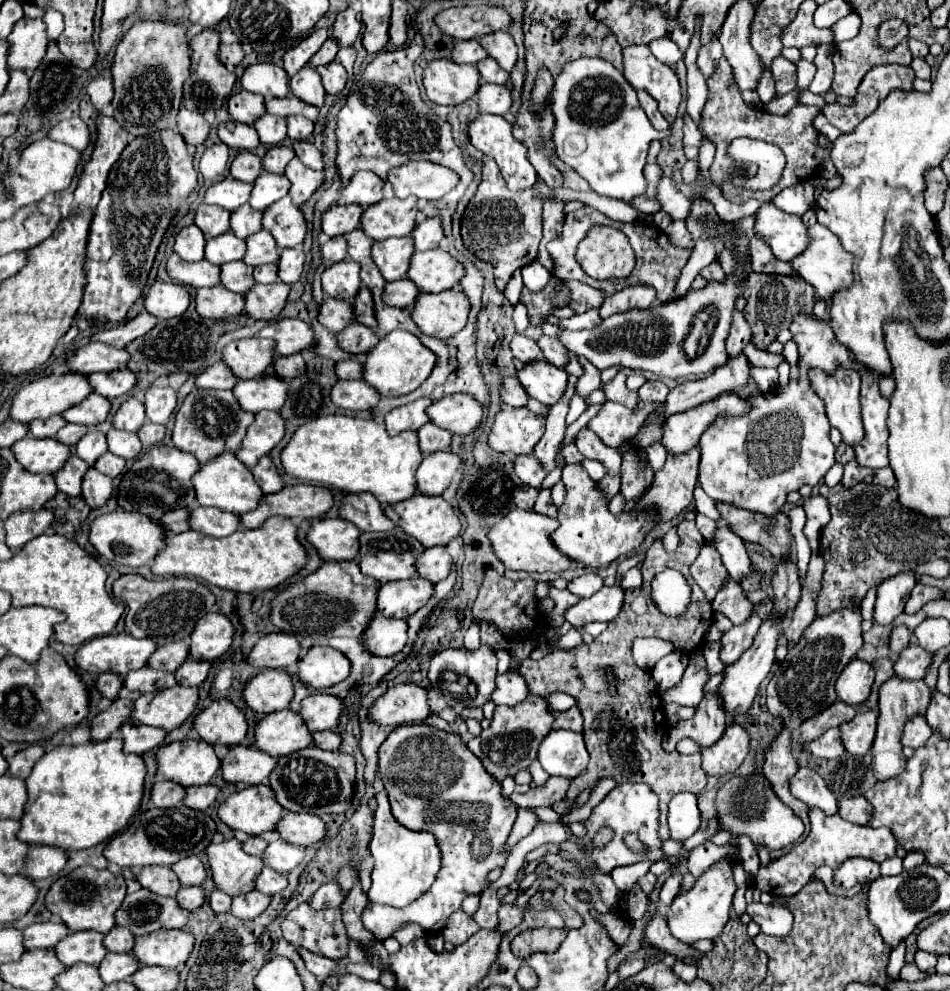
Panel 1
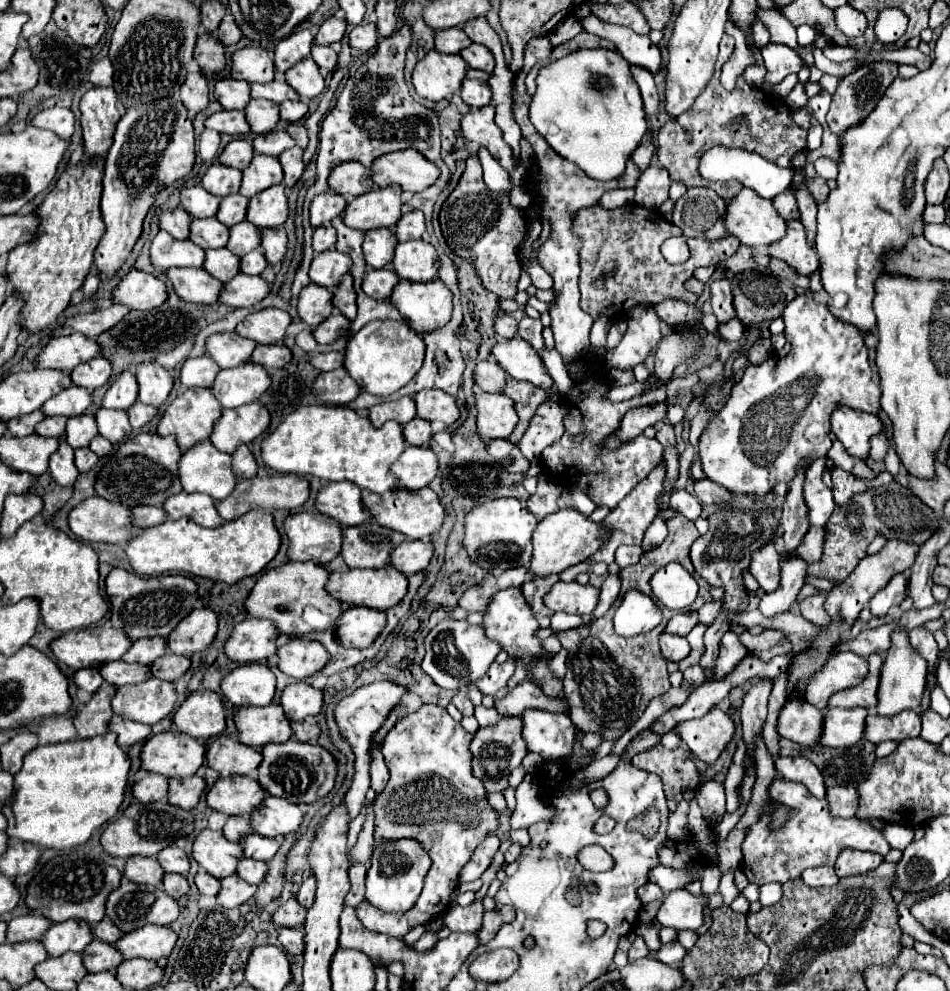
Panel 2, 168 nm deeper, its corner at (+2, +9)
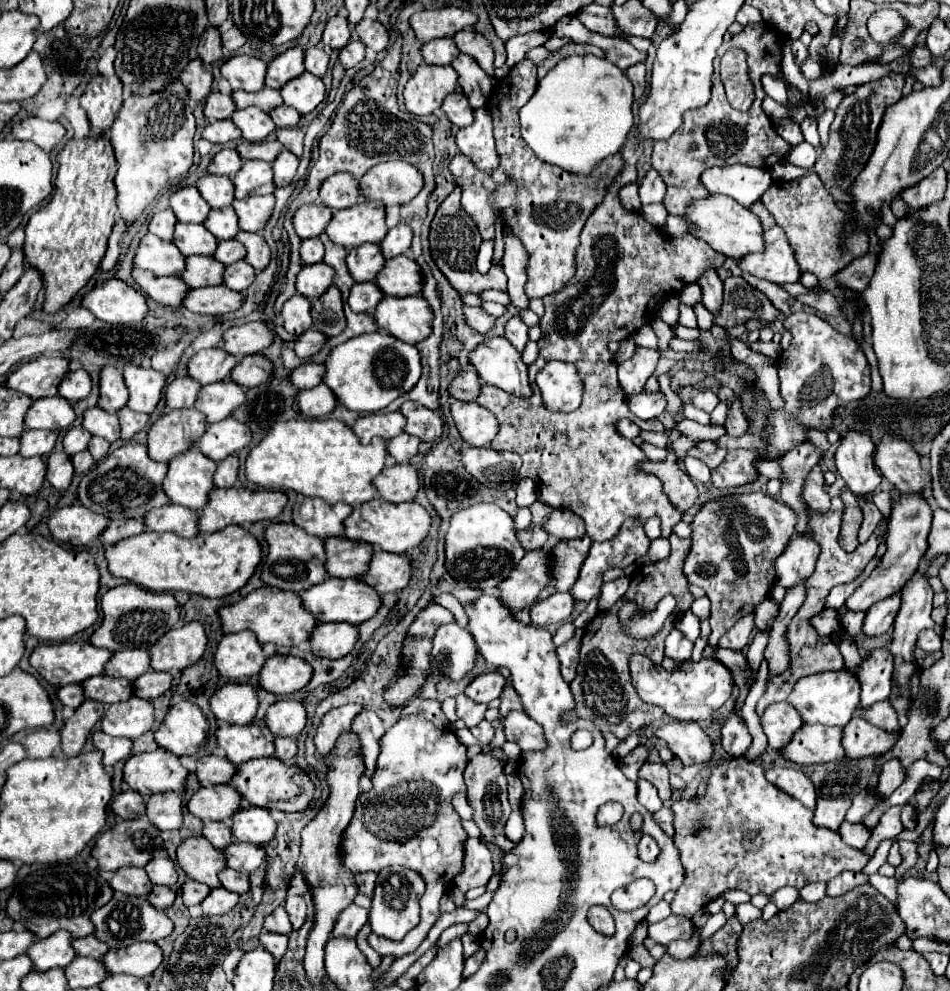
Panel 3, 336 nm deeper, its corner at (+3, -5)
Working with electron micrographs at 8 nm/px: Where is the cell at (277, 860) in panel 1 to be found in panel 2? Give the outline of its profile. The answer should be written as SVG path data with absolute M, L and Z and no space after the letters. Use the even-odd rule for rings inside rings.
M248 833L246 837L240 839L244 857L250 859L258 859L258 861L270 861L270 857L274 857L274 853L278 851L278 841L262 837L258 833Z

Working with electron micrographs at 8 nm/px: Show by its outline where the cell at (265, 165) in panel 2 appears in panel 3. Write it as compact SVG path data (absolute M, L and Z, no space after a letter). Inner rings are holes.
M245 161L233 183L235 199L247 199L249 195L269 195L275 191L273 169L265 161Z

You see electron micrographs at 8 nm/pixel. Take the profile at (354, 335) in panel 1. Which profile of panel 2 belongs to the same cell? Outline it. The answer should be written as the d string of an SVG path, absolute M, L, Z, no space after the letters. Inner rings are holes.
M332 313L326 321L322 321L316 329L314 329L314 339L320 343L320 345L328 345L332 341L336 341L338 337L346 335L348 331L348 321L346 317L338 317L338 313Z

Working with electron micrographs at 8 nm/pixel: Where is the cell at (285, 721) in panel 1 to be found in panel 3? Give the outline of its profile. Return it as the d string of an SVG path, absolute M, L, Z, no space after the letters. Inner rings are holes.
M253 719L247 725L221 725L215 733L219 747L233 765L257 759L257 755L273 757L273 733L263 719Z

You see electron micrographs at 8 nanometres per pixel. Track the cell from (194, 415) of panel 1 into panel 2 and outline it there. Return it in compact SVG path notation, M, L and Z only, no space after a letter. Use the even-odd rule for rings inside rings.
M186 389L166 409L158 421L158 435L172 435L182 451L212 433L212 423L218 419L222 407L214 401L210 389Z

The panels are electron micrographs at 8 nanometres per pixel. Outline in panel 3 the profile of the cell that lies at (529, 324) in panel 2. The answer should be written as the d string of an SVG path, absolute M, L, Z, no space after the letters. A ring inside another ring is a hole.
M517 317L509 319L507 325L505 325L505 337L509 339L509 343L511 343L519 353L523 353L527 341L529 341L527 331L529 331L529 327L527 327L521 319L517 319Z

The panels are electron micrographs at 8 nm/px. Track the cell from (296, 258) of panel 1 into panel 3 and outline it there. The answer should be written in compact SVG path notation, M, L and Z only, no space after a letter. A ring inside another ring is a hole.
M241 231L237 235L237 241L241 241L245 245L245 249L247 249L245 261L249 265L253 265L255 271L263 271L269 265L269 261L271 261L271 249L269 249L269 245L265 243L265 239L261 235Z

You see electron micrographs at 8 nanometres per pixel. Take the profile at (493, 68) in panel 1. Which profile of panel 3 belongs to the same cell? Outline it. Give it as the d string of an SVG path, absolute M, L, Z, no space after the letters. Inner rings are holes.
M459 55L451 67L457 71L459 75L459 85L463 87L465 95L469 97L469 103L473 109L485 107L485 103L489 101L491 95L491 79L489 75L477 65L477 61L473 61L473 57L469 55Z

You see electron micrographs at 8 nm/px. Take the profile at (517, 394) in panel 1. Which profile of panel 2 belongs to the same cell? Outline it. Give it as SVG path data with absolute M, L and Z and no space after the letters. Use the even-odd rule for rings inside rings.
M494 359L478 361L474 369L474 383L486 393L498 393L506 383L506 373L502 373L502 367Z

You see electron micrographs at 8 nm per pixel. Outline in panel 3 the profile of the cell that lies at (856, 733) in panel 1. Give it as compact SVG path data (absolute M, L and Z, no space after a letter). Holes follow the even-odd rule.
M803 725L791 739L791 743L781 749L781 753L797 765L815 765L841 761L845 751L841 747L843 727L825 725Z

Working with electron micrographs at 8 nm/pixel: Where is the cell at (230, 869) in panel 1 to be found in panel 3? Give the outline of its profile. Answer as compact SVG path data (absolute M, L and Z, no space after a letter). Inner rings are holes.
M189 837L177 847L177 861L193 881L209 887L221 887L217 875L225 869L225 855L205 837Z

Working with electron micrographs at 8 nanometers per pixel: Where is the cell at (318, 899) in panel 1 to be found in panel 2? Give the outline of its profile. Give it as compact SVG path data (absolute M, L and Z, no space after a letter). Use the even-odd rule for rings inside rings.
M308 877L308 879L302 883L300 891L296 893L296 899L298 899L298 903L300 903L302 907L306 907L306 909L308 909L308 907L314 903L314 885L316 885L314 877Z

